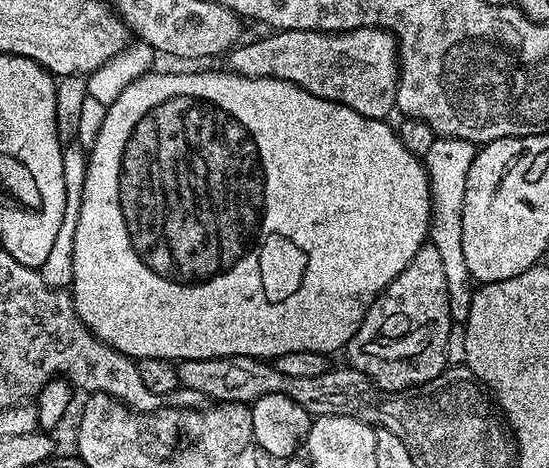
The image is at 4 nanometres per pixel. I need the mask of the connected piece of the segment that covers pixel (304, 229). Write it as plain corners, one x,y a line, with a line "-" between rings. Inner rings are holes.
150,70
145,75
134,80
122,94
109,107
105,109
106,117
94,136
94,145
88,148
88,163
84,190
82,191
82,205
80,218
76,224
76,246
74,247
74,282
72,295
78,316
87,326
99,324
105,335
112,341
113,347
124,353
125,356
147,360
160,358
171,362
184,360
207,360
213,356
252,356
255,358
277,358
289,352
317,352
331,354
337,350
345,349
346,345
356,334
360,322
366,316
366,311
374,304
374,300
389,286
394,279
412,262
412,258
427,243
428,229
430,227
430,183
426,177
425,163
414,156
404,146
397,131
386,125
385,119
377,120
361,116
356,110
338,104
334,100
325,100
312,95
308,90
296,86
287,80
277,80
275,76
243,76
233,70
226,72
156,72
-
102,308
110,317
102,316

